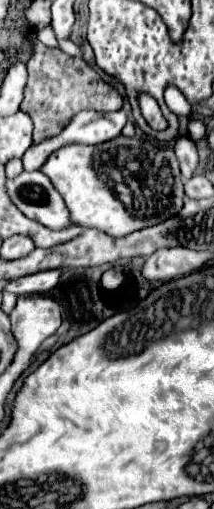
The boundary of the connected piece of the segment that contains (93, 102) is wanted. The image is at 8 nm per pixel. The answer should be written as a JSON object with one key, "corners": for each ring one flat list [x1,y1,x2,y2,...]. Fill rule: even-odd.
{"corners":[[28,33,28,41,34,53,28,61,28,85,20,109,34,121,34,143,52,137,70,123,70,119,82,109,94,111,118,111,124,103,122,95,104,81,84,59,70,57,60,49,50,49,36,39,36,33]]}

